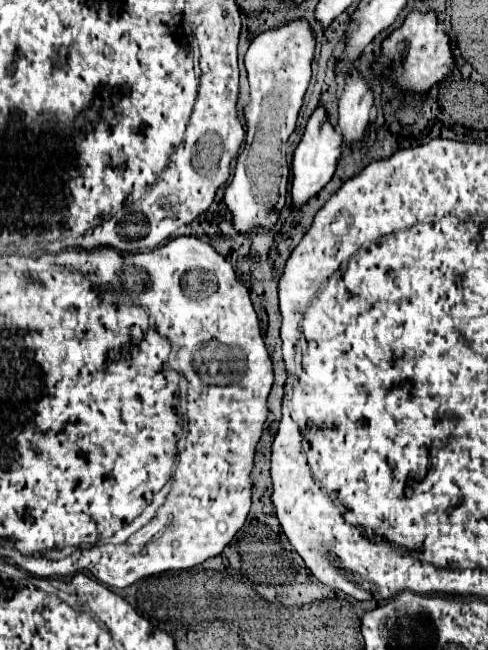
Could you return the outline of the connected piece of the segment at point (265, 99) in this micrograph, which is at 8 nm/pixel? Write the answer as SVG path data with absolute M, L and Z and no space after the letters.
M300 17L260 33L244 57L250 83L250 105L244 111L248 133L244 151L236 161L234 179L224 193L224 203L232 211L234 225L240 233L258 225L272 227L278 219L276 211L284 205L290 175L286 165L286 141L296 127L298 111L310 83L314 47L316 33L312 25Z

